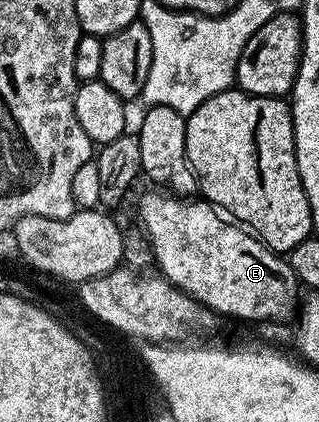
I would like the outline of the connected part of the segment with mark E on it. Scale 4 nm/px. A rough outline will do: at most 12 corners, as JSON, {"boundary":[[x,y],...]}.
{"boundary":[[203,198],[136,212],[159,275],[221,317],[284,320],[281,253]]}

